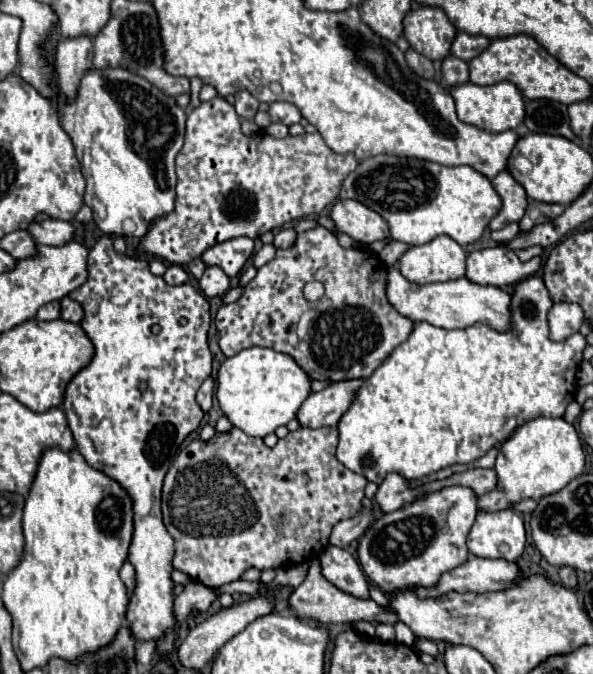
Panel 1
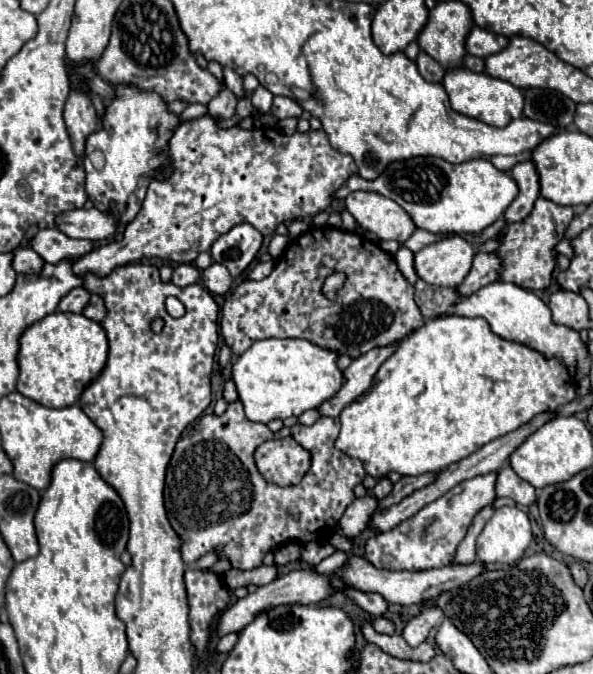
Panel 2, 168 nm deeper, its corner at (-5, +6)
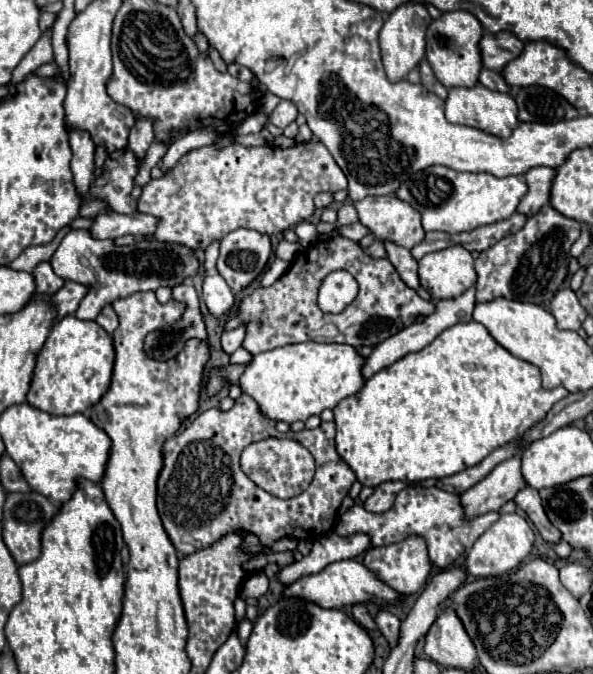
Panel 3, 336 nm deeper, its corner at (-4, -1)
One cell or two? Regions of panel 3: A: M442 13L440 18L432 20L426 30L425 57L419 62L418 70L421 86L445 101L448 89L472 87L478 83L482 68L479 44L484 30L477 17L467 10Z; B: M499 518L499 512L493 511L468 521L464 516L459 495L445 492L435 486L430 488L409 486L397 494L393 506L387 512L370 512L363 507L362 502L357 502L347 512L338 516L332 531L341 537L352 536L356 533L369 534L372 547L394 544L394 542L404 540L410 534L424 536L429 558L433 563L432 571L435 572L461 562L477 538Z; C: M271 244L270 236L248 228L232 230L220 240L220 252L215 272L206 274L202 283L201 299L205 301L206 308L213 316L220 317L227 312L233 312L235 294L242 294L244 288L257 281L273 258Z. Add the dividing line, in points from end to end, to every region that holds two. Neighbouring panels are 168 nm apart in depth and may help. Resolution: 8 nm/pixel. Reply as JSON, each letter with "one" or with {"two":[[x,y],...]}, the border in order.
{"A":{"two":[[424,59],[434,75],[447,89]]},"B":"one","C":{"two":[[215,272],[222,277],[228,287],[235,293]]}}

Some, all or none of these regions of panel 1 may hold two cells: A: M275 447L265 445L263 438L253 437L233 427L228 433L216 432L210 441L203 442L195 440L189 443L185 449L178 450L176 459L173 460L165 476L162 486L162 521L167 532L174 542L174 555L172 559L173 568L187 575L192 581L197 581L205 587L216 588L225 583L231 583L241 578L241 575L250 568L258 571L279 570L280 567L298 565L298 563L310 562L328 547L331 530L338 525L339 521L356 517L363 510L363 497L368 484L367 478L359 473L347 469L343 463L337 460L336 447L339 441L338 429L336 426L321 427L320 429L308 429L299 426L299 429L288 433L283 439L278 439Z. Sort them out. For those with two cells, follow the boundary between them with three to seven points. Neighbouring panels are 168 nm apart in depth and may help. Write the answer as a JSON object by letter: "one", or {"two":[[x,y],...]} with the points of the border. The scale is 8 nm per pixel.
{"A":"one"}

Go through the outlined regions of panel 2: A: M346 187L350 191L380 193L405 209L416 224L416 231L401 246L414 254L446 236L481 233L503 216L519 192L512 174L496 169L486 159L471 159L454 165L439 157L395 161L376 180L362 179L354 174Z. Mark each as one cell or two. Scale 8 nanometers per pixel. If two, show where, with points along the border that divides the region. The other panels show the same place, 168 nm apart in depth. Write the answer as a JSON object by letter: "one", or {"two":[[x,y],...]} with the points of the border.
{"A":{"two":[[416,228],[424,228],[431,232],[458,232],[460,234]]}}

